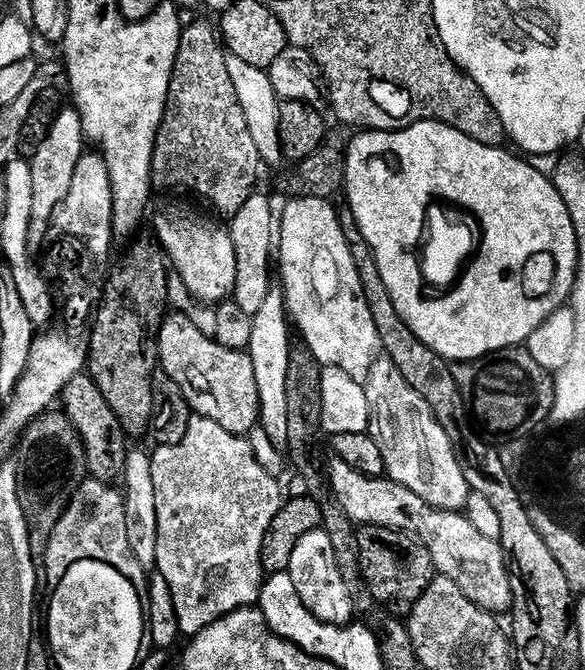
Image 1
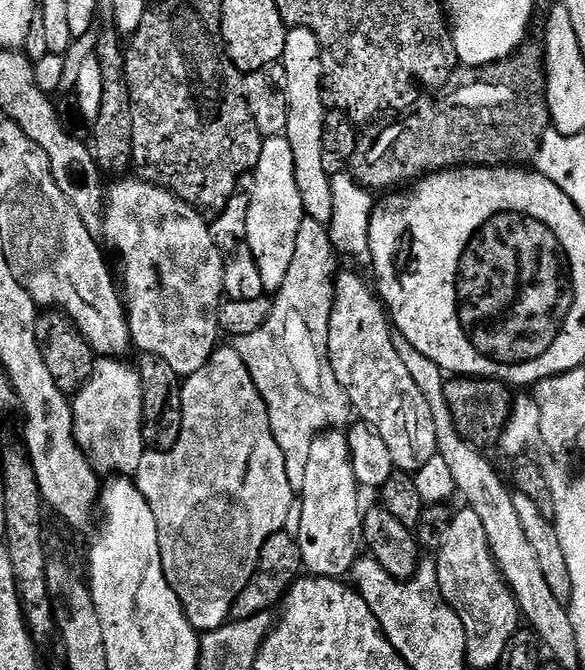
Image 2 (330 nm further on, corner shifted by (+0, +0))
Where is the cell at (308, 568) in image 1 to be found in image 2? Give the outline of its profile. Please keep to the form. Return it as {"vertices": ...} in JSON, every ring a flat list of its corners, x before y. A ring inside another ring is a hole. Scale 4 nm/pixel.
{"vertices":[[340,430,320,433,310,448,310,462,306,466,302,526,298,537,304,568,311,575,344,578,361,559,365,542,360,495,347,435]]}

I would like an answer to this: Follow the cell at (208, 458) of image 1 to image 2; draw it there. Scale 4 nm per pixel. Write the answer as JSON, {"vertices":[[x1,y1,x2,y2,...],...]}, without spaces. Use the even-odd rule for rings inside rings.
{"vertices":[[235,346,217,347,215,354,194,374,190,374,183,381,180,393,182,394,182,434,169,452,145,451,142,462,138,462,138,470,134,474,134,483,136,489,146,498,150,506,150,514,154,514,154,522,158,522,158,546,162,554,162,566,174,594,184,607,184,613,192,627,197,633,213,632,218,630,223,624,229,623,232,615,232,607,242,594,246,582,254,574,258,566,258,558,262,546,276,532,284,531,284,524,287,522,287,514,290,512,290,506,294,499,294,490,290,486,290,478,286,474,286,458,282,454,282,446,274,438,270,430,270,414,266,410,266,402,262,394,258,394,258,386,254,386,254,378,250,378,250,370,246,370,246,362,242,362,242,354,238,354]]}

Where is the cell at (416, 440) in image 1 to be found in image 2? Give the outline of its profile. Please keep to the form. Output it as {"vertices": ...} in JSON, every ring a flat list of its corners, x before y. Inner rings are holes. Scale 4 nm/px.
{"vertices":[[341,271,338,295,332,306,328,353,334,374,346,390,355,415,371,424,386,442,393,465,399,471,415,474,436,455,434,418,422,390,406,371,398,350,394,350,394,325,384,301,356,272]]}

